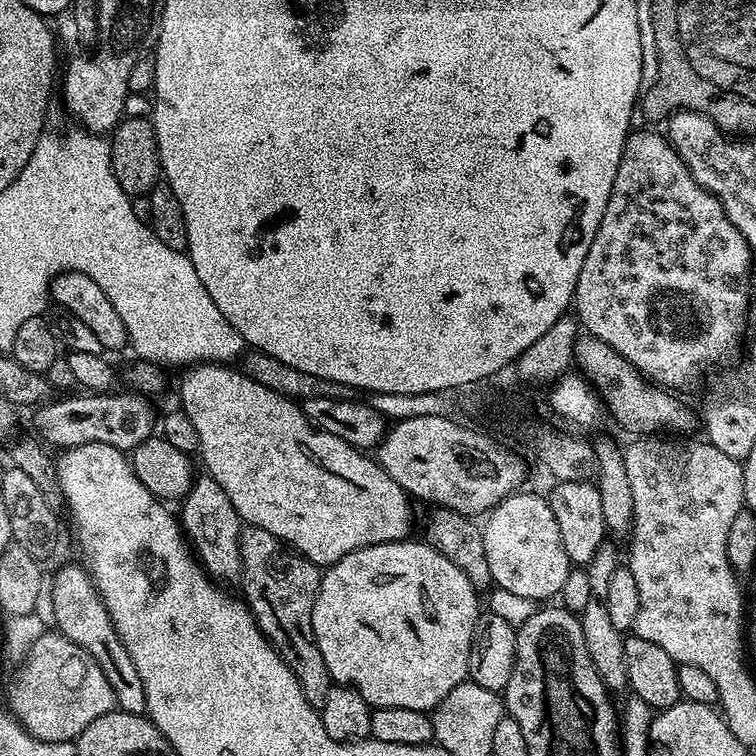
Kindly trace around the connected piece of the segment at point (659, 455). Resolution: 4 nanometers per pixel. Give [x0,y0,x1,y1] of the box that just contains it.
[624,434,746,674]

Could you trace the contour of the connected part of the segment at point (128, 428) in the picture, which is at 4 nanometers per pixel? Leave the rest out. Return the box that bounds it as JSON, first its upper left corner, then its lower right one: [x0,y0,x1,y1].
[35,390,158,454]

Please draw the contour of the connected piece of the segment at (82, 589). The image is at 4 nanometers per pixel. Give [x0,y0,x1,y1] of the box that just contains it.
[46,562,147,713]

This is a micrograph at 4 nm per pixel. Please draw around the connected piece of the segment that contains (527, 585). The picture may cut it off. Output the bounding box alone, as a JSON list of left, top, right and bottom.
[483,490,574,602]

